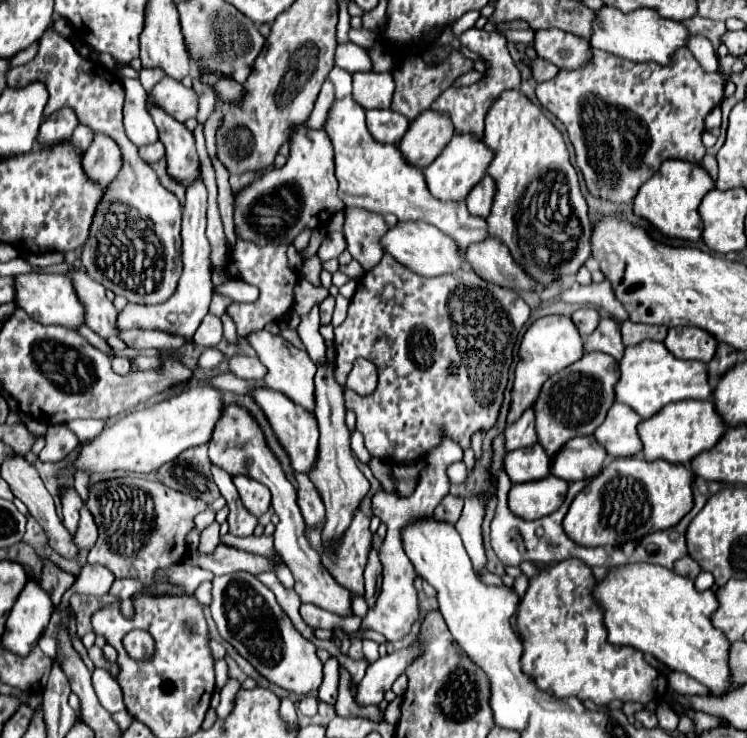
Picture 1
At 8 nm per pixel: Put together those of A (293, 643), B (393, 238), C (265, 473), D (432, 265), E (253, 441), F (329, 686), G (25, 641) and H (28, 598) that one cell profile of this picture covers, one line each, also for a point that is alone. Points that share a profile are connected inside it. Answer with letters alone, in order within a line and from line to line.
A
B D
C E
F
G H

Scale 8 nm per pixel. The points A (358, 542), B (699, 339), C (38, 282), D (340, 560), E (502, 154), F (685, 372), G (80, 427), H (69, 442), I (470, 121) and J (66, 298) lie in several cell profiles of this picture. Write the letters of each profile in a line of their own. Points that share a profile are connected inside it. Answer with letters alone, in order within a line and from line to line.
A D
B
C J
E
F
G
H
I

